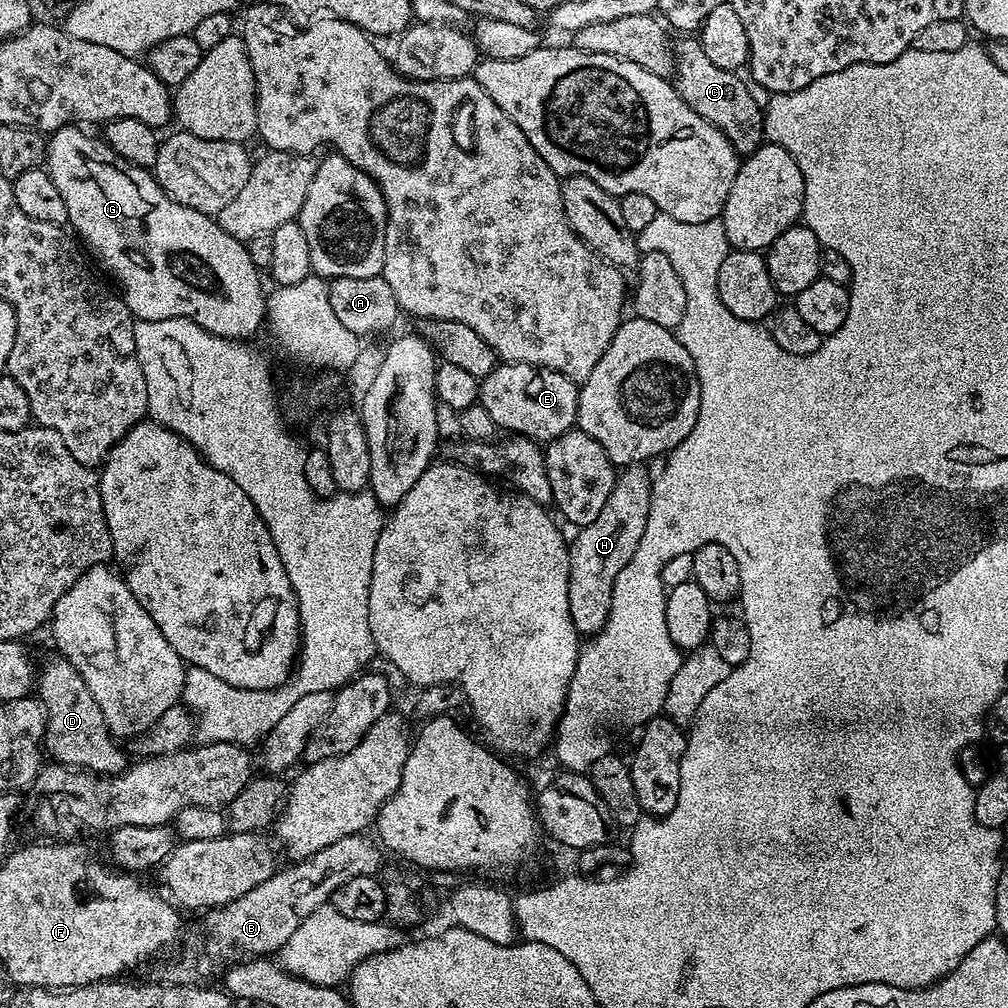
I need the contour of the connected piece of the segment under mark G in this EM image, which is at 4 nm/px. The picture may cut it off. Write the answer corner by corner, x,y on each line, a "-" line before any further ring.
69,126
59,128
51,133
46,144
46,170
50,178
54,178
54,186
58,186
58,194
62,194
62,202
66,202
66,214
68,224
74,229
75,235
86,245
87,251
100,259
100,264
106,271
112,272
114,279
120,283
118,287
119,295
123,296
124,304
132,312
136,320
165,320
166,318
178,318
187,316
198,326
202,326
215,336
222,336
227,340
247,341
248,336
255,334
259,328
263,329
266,324
266,288
260,285
261,269
250,262
250,254
245,241
234,238
222,230
219,219
213,218
206,213
199,213
198,210
191,209
188,205
179,204
164,192
162,186
156,181
156,177
147,168
140,168
136,164
131,164
126,158
122,158
113,148
104,143
103,139
87,136
83,132
83,127

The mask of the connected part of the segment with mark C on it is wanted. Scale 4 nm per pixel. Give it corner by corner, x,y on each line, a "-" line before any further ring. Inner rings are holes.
680,38
672,44
674,61
674,83
676,92
706,122
710,122
734,146
738,154
747,154
765,143
764,110
761,101
752,97
753,89
743,84
737,73
722,70
722,66
714,66
710,58
706,58
706,50
702,50
699,39

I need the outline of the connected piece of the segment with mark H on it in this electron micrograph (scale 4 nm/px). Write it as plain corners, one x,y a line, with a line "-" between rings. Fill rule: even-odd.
644,464
621,467
614,482
614,490
610,490
610,498
606,498
606,506
602,506
598,518
594,518
594,522
590,522
586,527
579,529
579,531
575,533
577,535
576,537
571,537
568,550
568,557
570,558
570,586
568,587
568,597
570,598
570,618
574,622
577,633
595,634
599,632
600,627
604,625
606,618
610,614
610,598
614,594
614,578
618,578
618,574
622,574
622,566
626,566
626,562
630,562
630,558
634,558
634,550
638,550
638,542
642,542
642,530
646,530
646,518
650,514
652,481
654,479
653,473
648,473
646,469
647,467
645,467

